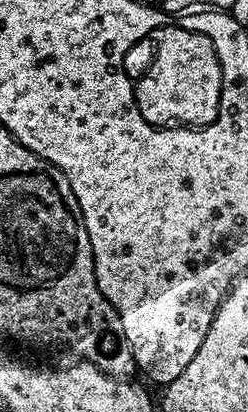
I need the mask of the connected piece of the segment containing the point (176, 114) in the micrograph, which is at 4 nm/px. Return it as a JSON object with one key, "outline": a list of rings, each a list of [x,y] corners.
{"outline":[[[157,26],[150,37],[154,44],[152,60],[141,76],[135,81],[134,99],[144,120],[154,126],[170,126],[176,123],[187,128],[198,129],[214,122],[220,114],[219,106],[222,103],[223,72],[215,46],[205,31],[190,30],[182,26]]]}

